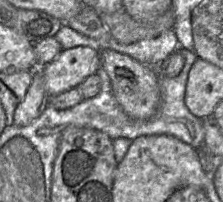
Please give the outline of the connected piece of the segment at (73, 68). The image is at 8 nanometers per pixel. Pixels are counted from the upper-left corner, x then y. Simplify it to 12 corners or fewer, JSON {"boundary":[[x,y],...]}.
{"boundary":[[63,49],[41,68],[49,97],[100,68],[99,51]]}

